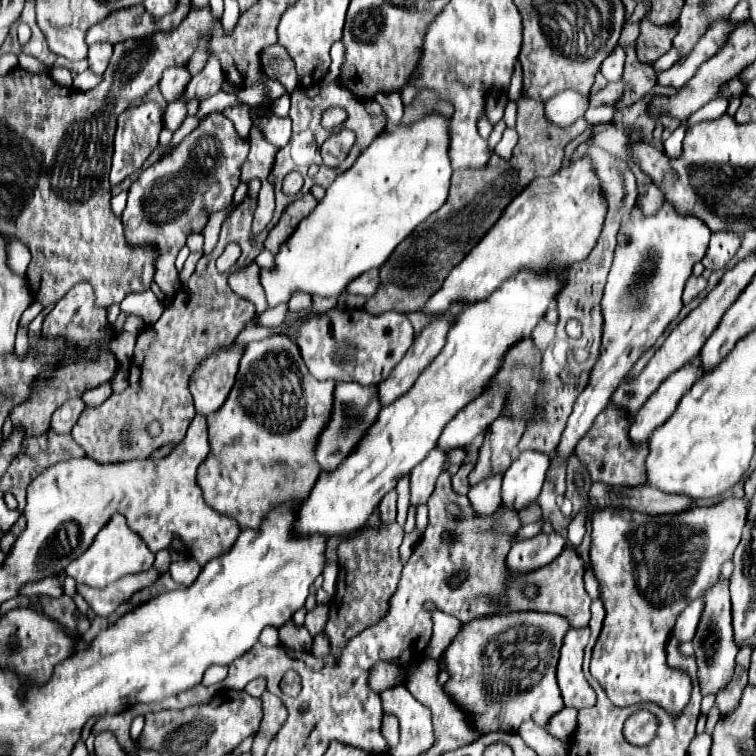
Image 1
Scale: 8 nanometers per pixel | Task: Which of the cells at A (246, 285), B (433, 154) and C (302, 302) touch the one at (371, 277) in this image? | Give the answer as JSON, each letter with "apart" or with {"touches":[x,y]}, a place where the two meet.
{"A":"apart","B":{"touches":[353,279]},"C":"apart"}

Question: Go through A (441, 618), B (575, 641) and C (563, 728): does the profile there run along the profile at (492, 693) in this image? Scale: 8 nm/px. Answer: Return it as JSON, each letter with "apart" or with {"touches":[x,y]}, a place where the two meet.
{"A":{"touches":[452,640]},"B":{"touches":[556,666]},"C":{"touches":[553,716]}}

